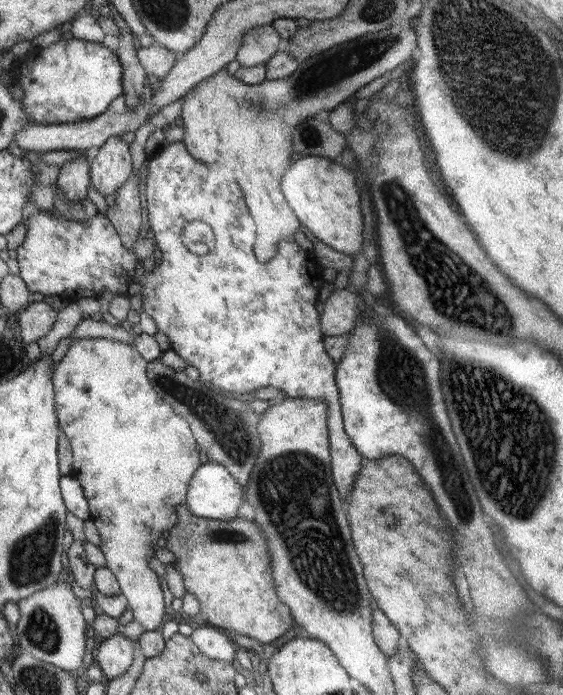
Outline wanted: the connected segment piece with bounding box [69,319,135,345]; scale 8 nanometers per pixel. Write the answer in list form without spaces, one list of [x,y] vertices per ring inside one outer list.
[[[81,319],[69,337],[73,340],[101,338],[114,340],[125,345],[131,345],[134,335],[135,334],[131,330],[125,331],[123,327],[109,325],[103,320],[95,321],[92,319]]]

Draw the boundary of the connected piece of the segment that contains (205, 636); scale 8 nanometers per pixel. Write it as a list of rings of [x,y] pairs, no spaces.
[[[207,625],[193,630],[188,637],[207,658],[232,662],[236,648],[233,637],[229,633]]]

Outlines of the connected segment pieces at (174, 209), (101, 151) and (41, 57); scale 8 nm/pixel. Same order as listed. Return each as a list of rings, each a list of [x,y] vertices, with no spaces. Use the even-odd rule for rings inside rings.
[[[164,143],[154,154],[150,155],[146,161],[145,168],[147,174],[145,176],[145,200],[146,200],[146,216],[149,218],[150,235],[154,237],[155,244],[159,247],[159,252],[162,253],[159,256],[159,265],[150,271],[144,273],[142,269],[142,263],[139,258],[136,258],[133,252],[128,252],[126,248],[123,248],[121,241],[118,239],[117,233],[114,231],[112,224],[106,219],[105,216],[96,213],[89,220],[83,221],[69,221],[66,218],[60,216],[60,214],[54,214],[53,217],[50,213],[40,211],[37,215],[30,216],[26,222],[28,223],[29,229],[26,231],[24,241],[16,248],[16,261],[19,269],[19,276],[25,283],[27,290],[30,293],[39,292],[39,294],[45,296],[51,296],[51,294],[57,294],[64,297],[67,300],[76,300],[79,298],[99,298],[103,291],[111,291],[114,296],[121,295],[129,298],[132,295],[142,294],[142,311],[145,312],[149,317],[152,318],[155,323],[156,330],[162,332],[169,339],[171,344],[170,350],[173,350],[177,356],[182,358],[185,363],[189,366],[195,367],[199,372],[199,380],[210,387],[215,387],[221,392],[233,392],[233,394],[246,394],[253,393],[259,388],[277,388],[279,392],[283,392],[285,397],[289,398],[304,398],[304,399],[321,399],[324,403],[327,403],[327,430],[328,430],[328,441],[329,441],[329,454],[330,454],[330,466],[332,472],[332,480],[335,489],[339,492],[340,497],[343,499],[347,498],[347,494],[351,493],[351,486],[355,483],[355,477],[359,474],[361,467],[362,456],[355,450],[352,445],[350,438],[345,434],[342,424],[342,415],[340,412],[340,406],[338,399],[338,388],[335,384],[335,363],[327,356],[325,349],[323,348],[323,334],[320,331],[320,314],[315,310],[315,301],[318,300],[318,292],[323,283],[321,278],[320,266],[314,261],[313,254],[305,251],[305,249],[299,248],[297,243],[291,238],[289,242],[281,242],[279,244],[279,252],[277,256],[273,258],[279,260],[279,280],[277,284],[269,284],[267,280],[267,266],[269,264],[259,264],[251,252],[251,244],[253,244],[253,220],[249,218],[247,214],[247,208],[245,208],[244,198],[241,198],[241,189],[238,184],[235,184],[235,178],[231,174],[229,168],[225,166],[215,166],[211,164],[211,168],[207,168],[207,164],[203,164],[195,160],[184,148],[182,143],[166,144]],[[187,220],[207,220],[207,224],[211,224],[211,232],[215,232],[215,244],[211,244],[211,250],[203,256],[197,254],[191,254],[179,238],[179,232],[183,232],[183,224],[187,224]]]
[[[118,136],[109,137],[105,143],[97,150],[97,155],[89,164],[90,184],[95,192],[101,196],[111,196],[116,194],[116,190],[121,188],[132,172],[131,157],[128,145]]]
[[[72,38],[67,41],[59,39],[56,43],[50,44],[47,47],[36,47],[36,51],[39,53],[37,53],[37,56],[33,56],[33,58],[25,58],[25,60],[23,60],[23,57],[15,58],[14,64],[12,64],[11,69],[9,69],[9,71],[12,72],[12,75],[14,74],[15,76],[14,81],[19,83],[20,87],[23,89],[23,98],[22,100],[19,100],[19,102],[22,104],[22,109],[26,112],[26,117],[30,122],[35,122],[35,124],[59,124],[87,120],[101,114],[105,111],[105,108],[109,106],[109,103],[113,98],[122,95],[122,66],[120,65],[116,54],[103,46],[102,43],[87,42],[77,38]]]

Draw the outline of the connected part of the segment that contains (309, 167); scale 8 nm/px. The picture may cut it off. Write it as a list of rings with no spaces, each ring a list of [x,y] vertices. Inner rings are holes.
[[[305,156],[289,165],[280,180],[281,192],[297,220],[325,246],[341,252],[352,260],[361,255],[366,244],[363,239],[363,220],[359,209],[355,174],[345,170],[331,158]]]

